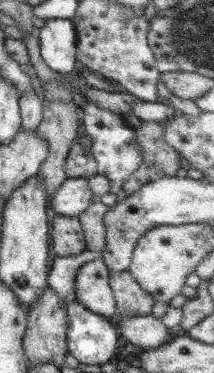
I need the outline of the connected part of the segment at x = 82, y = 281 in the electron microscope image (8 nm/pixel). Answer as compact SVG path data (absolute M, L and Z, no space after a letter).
M102 258L84 264L77 274L78 304L101 317L117 318L117 301L110 286L111 276L112 273Z

